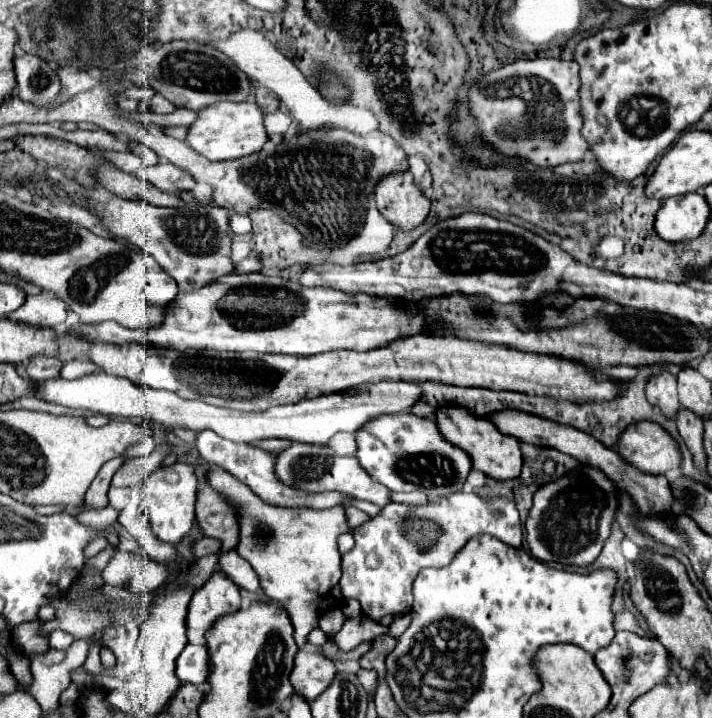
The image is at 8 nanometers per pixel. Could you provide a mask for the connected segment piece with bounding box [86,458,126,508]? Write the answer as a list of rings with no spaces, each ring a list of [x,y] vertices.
[[[114,458],[114,460],[106,462],[106,464],[100,468],[100,472],[96,474],[96,478],[92,480],[92,484],[90,484],[88,492],[86,492],[86,502],[88,502],[90,506],[102,508],[102,506],[108,504],[106,492],[108,492],[108,488],[110,488],[110,480],[112,480],[114,472],[116,472],[124,462],[126,462],[126,458]]]

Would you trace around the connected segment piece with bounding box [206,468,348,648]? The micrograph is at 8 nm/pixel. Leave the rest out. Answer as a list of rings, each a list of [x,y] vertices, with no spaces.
[[[210,468],[206,478],[214,490],[222,492],[238,508],[240,544],[236,550],[252,564],[262,592],[288,610],[296,644],[302,648],[306,644],[306,636],[318,628],[318,620],[324,612],[320,600],[324,600],[340,582],[342,570],[336,538],[342,532],[348,532],[344,510],[340,506],[326,510],[276,508],[264,504],[260,498],[256,498],[256,494],[252,494],[252,490],[248,490],[248,486],[220,468]]]

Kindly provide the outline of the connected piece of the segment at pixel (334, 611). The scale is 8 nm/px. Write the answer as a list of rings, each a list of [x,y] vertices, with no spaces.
[[[330,608],[330,610],[322,616],[322,620],[320,620],[320,630],[322,630],[328,638],[334,638],[334,636],[340,632],[344,620],[346,620],[346,616],[342,614],[340,608]]]

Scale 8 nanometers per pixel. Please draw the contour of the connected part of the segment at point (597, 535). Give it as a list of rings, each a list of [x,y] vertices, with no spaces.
[[[578,464],[554,482],[540,486],[526,518],[526,542],[530,554],[556,568],[588,568],[610,536],[614,512],[618,508],[618,494],[620,490],[616,484],[600,468],[588,464]]]

